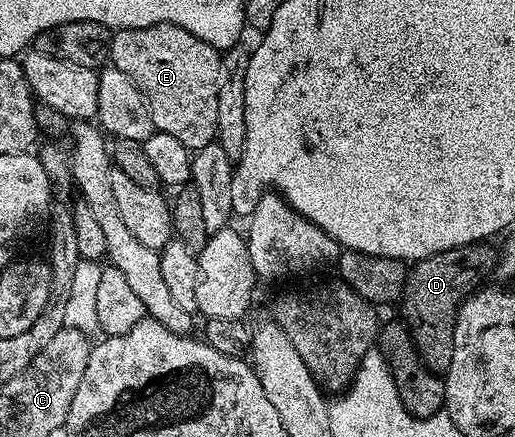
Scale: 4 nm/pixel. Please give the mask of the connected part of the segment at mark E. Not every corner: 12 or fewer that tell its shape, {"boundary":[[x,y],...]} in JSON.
{"boundary":[[176,24],[121,28],[110,63],[156,129],[217,136],[221,52]]}

